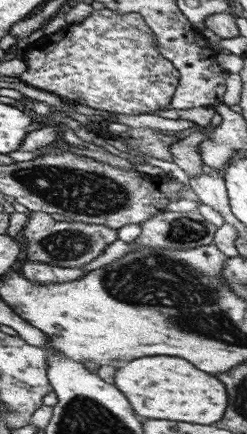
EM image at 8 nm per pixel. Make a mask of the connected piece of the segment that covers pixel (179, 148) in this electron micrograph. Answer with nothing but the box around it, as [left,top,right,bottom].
[170,131,205,178]

